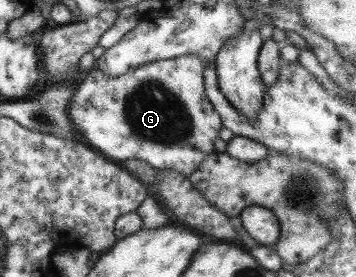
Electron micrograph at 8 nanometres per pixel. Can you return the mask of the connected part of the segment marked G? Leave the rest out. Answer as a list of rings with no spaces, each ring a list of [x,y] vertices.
[[[180,55],[174,59],[140,64],[118,76],[108,76],[94,65],[76,83],[73,97],[66,107],[68,118],[87,146],[111,161],[138,159],[154,169],[172,169],[188,177],[206,156],[215,151],[214,139],[218,139],[222,127],[218,113],[204,94],[205,65],[205,61],[196,55]]]

